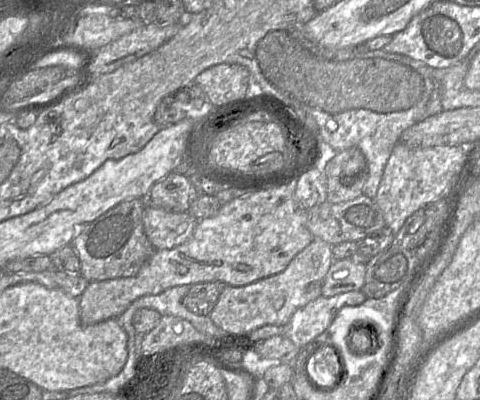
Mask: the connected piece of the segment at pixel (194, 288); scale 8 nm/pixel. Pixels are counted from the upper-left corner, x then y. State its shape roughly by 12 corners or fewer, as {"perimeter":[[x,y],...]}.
{"perimeter":[[221,281],[191,285],[183,305],[209,315],[226,286]]}

